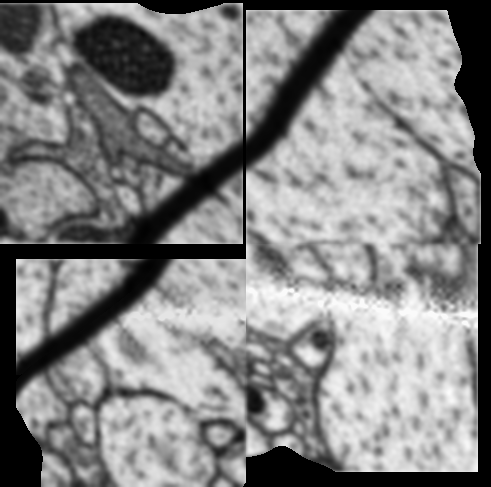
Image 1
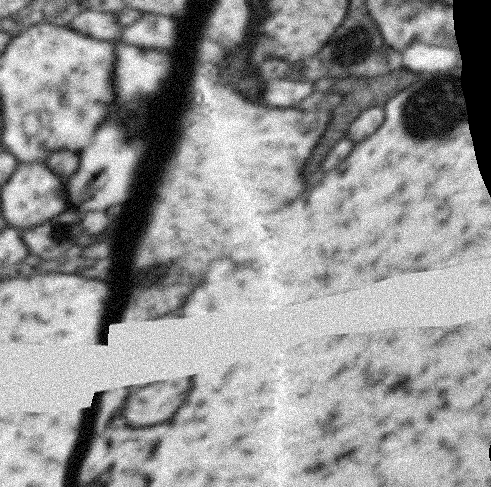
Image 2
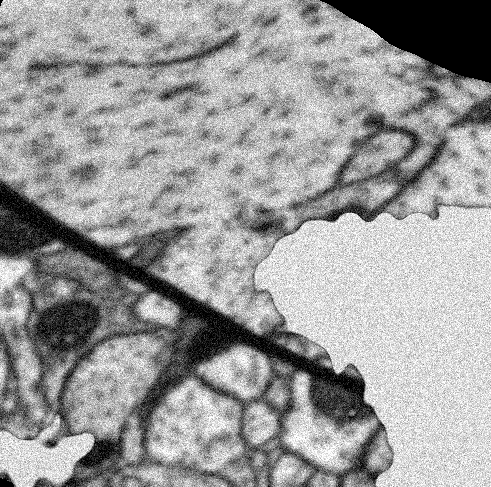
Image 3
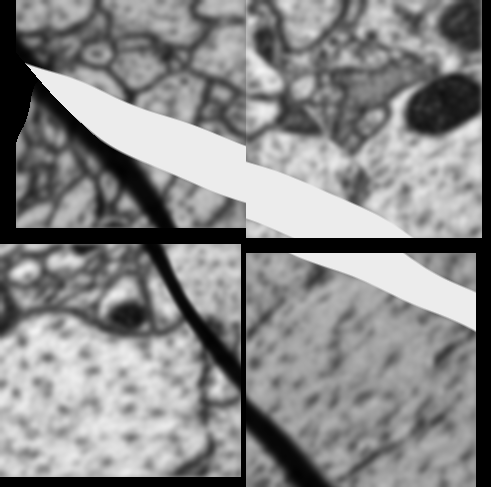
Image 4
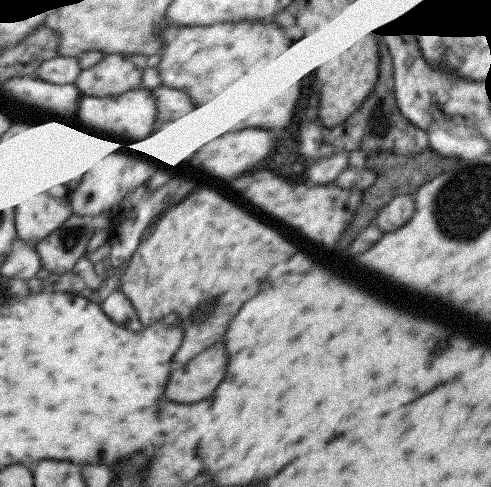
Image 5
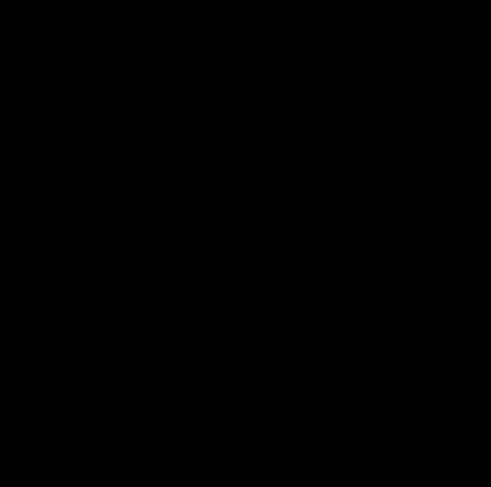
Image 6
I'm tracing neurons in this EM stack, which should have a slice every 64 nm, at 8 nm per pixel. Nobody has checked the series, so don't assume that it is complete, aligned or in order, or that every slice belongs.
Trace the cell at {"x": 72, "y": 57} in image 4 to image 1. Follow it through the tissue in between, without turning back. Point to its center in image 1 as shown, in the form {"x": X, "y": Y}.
{"x": 86, "y": 464}

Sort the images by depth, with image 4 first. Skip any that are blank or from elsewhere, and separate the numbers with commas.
4, 1, 5, 2, 3

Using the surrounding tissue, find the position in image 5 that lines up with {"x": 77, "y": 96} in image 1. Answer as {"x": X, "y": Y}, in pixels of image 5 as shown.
{"x": 440, "y": 144}

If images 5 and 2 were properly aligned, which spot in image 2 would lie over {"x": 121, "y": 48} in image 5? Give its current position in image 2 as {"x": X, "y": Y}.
{"x": 170, "y": 10}

